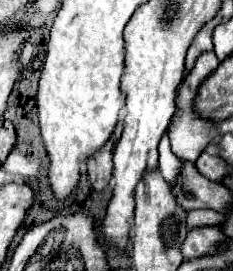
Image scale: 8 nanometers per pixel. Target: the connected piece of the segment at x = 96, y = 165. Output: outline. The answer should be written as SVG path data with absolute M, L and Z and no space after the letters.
M118 122L112 136L108 138L108 142L88 158L88 178L90 178L90 184L94 190L104 190L110 184L112 168L114 168L112 154L114 154L116 142L120 140L120 134L122 134L122 122Z

